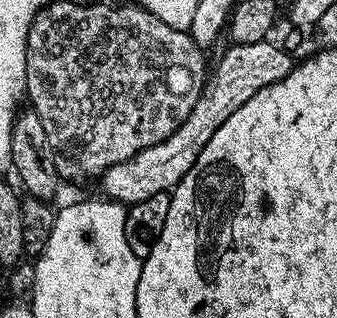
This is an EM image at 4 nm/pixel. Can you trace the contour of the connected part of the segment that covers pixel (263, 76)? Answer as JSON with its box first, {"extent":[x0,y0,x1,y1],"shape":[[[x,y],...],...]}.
{"extent":[99,39,294,207],"shape":[[[266,39],[259,43],[230,44],[229,50],[222,55],[217,66],[214,69],[212,66],[205,82],[205,88],[202,89],[195,107],[191,107],[191,115],[187,115],[185,122],[171,136],[163,139],[163,143],[155,143],[155,147],[147,147],[131,159],[113,165],[106,173],[101,174],[99,184],[101,184],[102,191],[105,192],[102,194],[110,201],[120,201],[122,205],[128,207],[143,199],[151,199],[151,195],[172,191],[181,182],[183,175],[187,175],[187,171],[191,171],[191,167],[195,163],[195,159],[199,159],[203,147],[207,147],[207,143],[211,143],[211,135],[215,135],[215,131],[219,131],[219,127],[223,127],[223,123],[227,123],[227,119],[231,119],[231,115],[235,115],[235,111],[239,111],[239,107],[243,107],[243,103],[247,103],[247,99],[251,99],[251,95],[255,95],[260,89],[271,83],[279,83],[279,79],[283,79],[293,70],[294,58],[289,58],[279,46],[272,45],[271,42],[272,40]]]}

